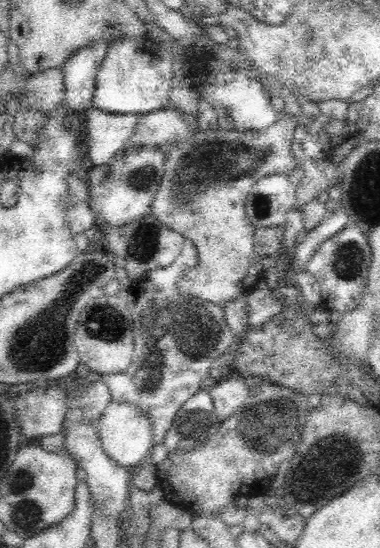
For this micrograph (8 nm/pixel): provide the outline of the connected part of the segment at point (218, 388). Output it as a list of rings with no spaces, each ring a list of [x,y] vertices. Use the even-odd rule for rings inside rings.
[[[226,379],[222,383],[209,385],[216,417],[222,422],[244,407],[249,389],[242,379]]]

